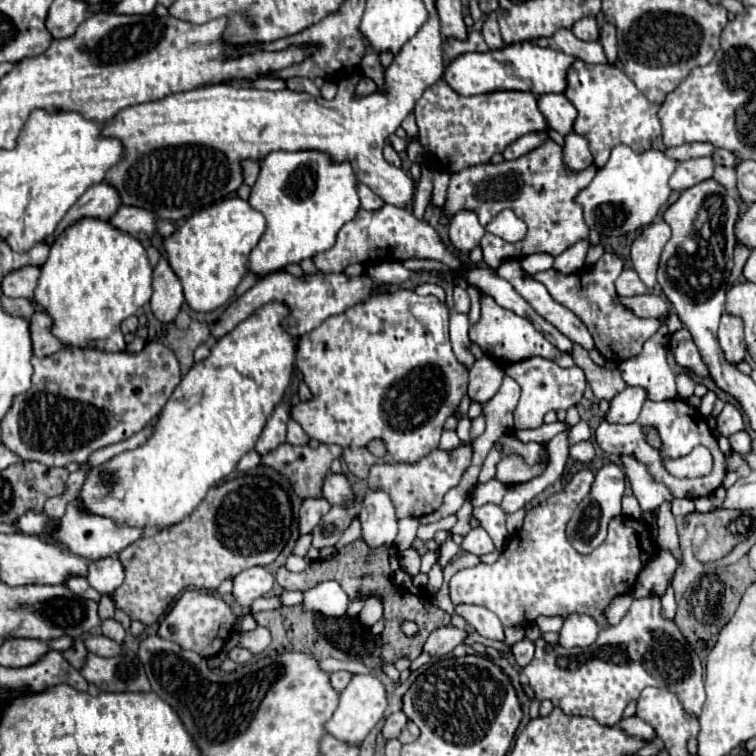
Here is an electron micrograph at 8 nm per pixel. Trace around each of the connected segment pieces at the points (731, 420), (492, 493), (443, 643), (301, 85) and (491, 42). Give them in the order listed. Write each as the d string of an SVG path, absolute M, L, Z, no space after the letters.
M726 403L726 407L718 415L718 431L722 435L732 435L742 429L744 429L744 417L742 417L740 409L732 403Z
M490 479L488 483L478 483L472 493L470 493L470 501L474 507L482 507L486 503L496 503L500 505L502 497L504 497L504 491L508 489L508 485L496 481L496 479Z
M440 627L436 631L430 633L426 645L424 645L424 651L430 653L430 655L446 655L450 653L456 645L460 645L460 641L464 641L468 637L468 633L464 629L458 629L458 627Z
M290 78L286 80L287 89L298 92L305 92L314 97L321 97L320 89L308 78Z
M494 11L492 13L486 13L486 21L482 25L482 35L484 35L484 39L486 39L486 43L488 43L490 49L504 47L502 37L500 37L500 31L498 31L498 23L496 23L496 13Z

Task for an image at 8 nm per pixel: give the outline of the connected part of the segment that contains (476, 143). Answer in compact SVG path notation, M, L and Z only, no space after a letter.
M444 81L428 87L414 107L420 129L418 141L448 173L488 163L494 153L502 153L506 145L522 135L548 131L548 123L538 109L538 97L530 91L496 91L488 95L458 95Z

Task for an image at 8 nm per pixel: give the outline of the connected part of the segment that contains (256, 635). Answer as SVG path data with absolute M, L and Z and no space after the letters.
M258 627L254 631L248 631L240 637L240 647L246 647L254 655L264 651L270 645L270 631L266 627Z

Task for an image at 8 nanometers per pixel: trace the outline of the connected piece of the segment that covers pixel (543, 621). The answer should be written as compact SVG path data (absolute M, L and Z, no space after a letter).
M538 617L538 619L536 619L536 625L540 627L542 633L548 633L548 631L560 631L562 619L558 619L558 617Z

